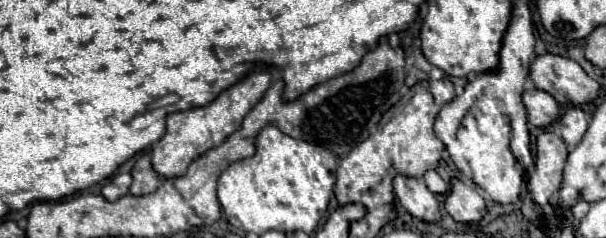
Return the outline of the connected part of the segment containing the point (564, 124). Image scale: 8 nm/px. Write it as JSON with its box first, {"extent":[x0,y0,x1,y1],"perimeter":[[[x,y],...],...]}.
{"extent":[559,107,589,149],"perimeter":[[[571,107],[565,111],[565,115],[561,117],[559,133],[565,139],[565,143],[569,145],[569,149],[573,149],[581,141],[581,137],[587,131],[587,125],[589,125],[587,113],[581,107]]]}

